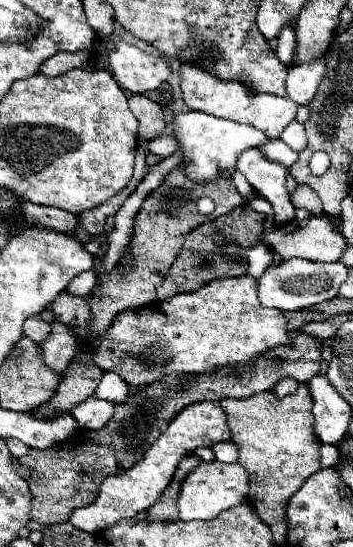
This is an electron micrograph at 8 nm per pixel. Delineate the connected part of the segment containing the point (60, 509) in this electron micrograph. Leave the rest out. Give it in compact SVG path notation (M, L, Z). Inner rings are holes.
M296 332L292 334L292 346L276 346L276 350L268 350L268 354L260 354L260 358L254 358L252 362L244 362L240 366L220 366L220 370L214 370L212 374L164 376L160 382L152 382L132 392L126 402L116 404L114 416L102 430L80 428L68 442L60 442L46 450L28 450L26 456L18 458L18 462L30 470L28 484L32 490L32 512L28 528L42 530L48 524L66 522L74 508L94 502L102 480L136 464L166 430L168 422L186 406L204 400L220 402L224 398L248 398L272 390L276 382L286 376L298 382L308 382L318 374L320 364L322 342Z

